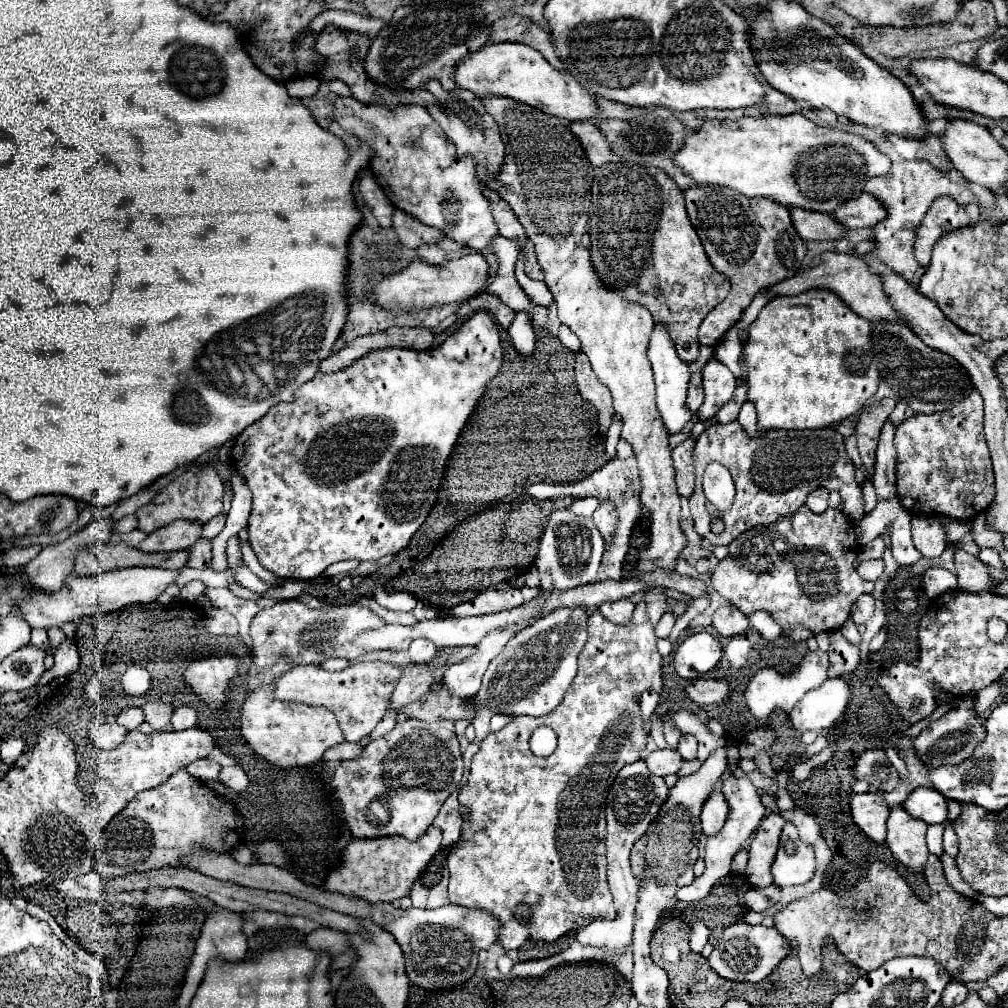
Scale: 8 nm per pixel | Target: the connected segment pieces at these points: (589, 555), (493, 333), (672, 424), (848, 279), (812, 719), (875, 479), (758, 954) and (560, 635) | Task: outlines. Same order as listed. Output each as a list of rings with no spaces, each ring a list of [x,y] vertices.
[[[568,508],[554,510],[548,516],[548,526],[540,538],[540,550],[534,560],[534,566],[540,572],[540,586],[544,590],[548,588],[566,590],[592,582],[600,568],[602,552],[604,552],[604,540],[598,528],[592,524],[592,518],[578,516]]]
[[[476,312],[470,316],[458,332],[454,332],[440,348],[436,350],[404,350],[404,348],[380,348],[380,350],[370,350],[358,360],[354,360],[350,366],[342,368],[340,372],[334,374],[316,374],[310,382],[302,384],[294,392],[294,402],[292,404],[276,404],[268,410],[264,418],[248,426],[236,440],[236,446],[232,450],[232,464],[238,466],[238,470],[244,474],[254,502],[252,502],[252,512],[248,518],[248,542],[252,550],[256,552],[260,564],[274,572],[280,578],[292,578],[292,580],[308,580],[316,578],[324,572],[328,564],[340,562],[340,560],[378,560],[388,554],[396,554],[402,548],[408,546],[410,538],[414,532],[422,526],[432,507],[434,500],[438,498],[438,492],[442,490],[442,474],[450,472],[450,460],[454,460],[454,450],[458,446],[458,440],[462,440],[462,432],[470,428],[470,412],[478,406],[482,400],[482,392],[486,392],[488,382],[498,374],[502,366],[502,346],[500,346],[500,332],[496,322],[488,312]]]
[[[662,324],[654,326],[652,340],[650,340],[650,346],[648,346],[648,356],[650,356],[650,362],[652,362],[652,370],[654,370],[654,380],[656,380],[656,404],[658,404],[658,412],[662,416],[662,420],[664,420],[664,426],[666,426],[668,434],[676,434],[688,422],[692,422],[692,418],[694,418],[694,414],[686,406],[686,390],[688,390],[690,370],[676,356],[674,344],[672,344],[672,340],[666,334],[666,330],[664,330]]]
[[[822,252],[820,258],[812,260],[812,266],[808,266],[804,270],[804,274],[796,274],[794,278],[786,278],[774,286],[770,286],[766,292],[778,294],[778,296],[798,296],[802,292],[808,290],[830,290],[836,296],[840,296],[844,300],[844,304],[854,310],[856,314],[864,316],[866,320],[874,322],[874,320],[900,320],[898,314],[894,312],[894,308],[890,306],[880,278],[876,274],[872,274],[868,270],[868,266],[864,264],[864,260],[852,256],[852,254],[838,254],[838,252]]]
[[[828,678],[820,688],[808,692],[790,712],[796,730],[824,730],[848,708],[852,686],[844,678]]]
[[[886,422],[878,442],[876,466],[872,476],[872,484],[876,488],[878,500],[888,500],[896,496],[896,450],[892,440],[894,440],[894,426]]]
[[[736,922],[730,924],[722,938],[716,942],[712,954],[708,956],[708,964],[712,970],[726,980],[740,980],[740,982],[760,982],[764,980],[786,956],[790,954],[790,942],[776,928],[766,928],[764,924],[748,924]]]
[[[582,606],[558,608],[558,610],[550,612],[548,616],[540,618],[538,622],[534,622],[532,626],[518,632],[514,638],[508,640],[506,648],[488,666],[480,692],[476,696],[464,700],[466,708],[470,708],[474,712],[488,708],[494,714],[506,714],[506,716],[518,716],[518,714],[544,716],[544,714],[548,714],[556,704],[560,704],[566,688],[572,684],[572,680],[576,676],[576,658],[586,642],[586,618],[588,618],[586,608],[582,608]]]

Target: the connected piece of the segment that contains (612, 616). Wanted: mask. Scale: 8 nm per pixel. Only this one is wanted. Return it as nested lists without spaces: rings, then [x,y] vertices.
[[[616,600],[616,602],[604,602],[598,606],[598,612],[606,616],[614,624],[626,624],[630,622],[630,616],[634,612],[634,604],[630,600]]]

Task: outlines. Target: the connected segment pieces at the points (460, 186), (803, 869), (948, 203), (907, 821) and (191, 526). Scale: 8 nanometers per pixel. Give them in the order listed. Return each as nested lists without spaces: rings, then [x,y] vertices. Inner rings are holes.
[[[338,98],[334,116],[348,134],[372,148],[374,156],[370,160],[370,170],[396,208],[418,218],[422,224],[434,226],[444,232],[446,238],[478,252],[494,234],[498,234],[490,204],[482,196],[480,182],[476,180],[474,160],[458,158],[454,142],[426,108],[398,106],[396,110],[388,110],[362,104],[354,98]]]
[[[786,822],[778,852],[772,864],[772,876],[776,886],[796,886],[804,884],[812,878],[816,870],[816,860],[814,860],[814,850],[806,844],[802,844],[798,830],[794,824]]]
[[[946,196],[934,200],[922,224],[916,230],[916,242],[914,242],[916,260],[926,268],[930,264],[932,246],[944,234],[964,228],[964,226],[968,226],[968,216],[962,206],[958,206],[952,198],[946,198]]]
[[[894,806],[888,818],[888,838],[886,844],[894,858],[904,864],[912,874],[918,874],[928,858],[926,848],[926,828],[922,820],[912,818],[904,808]]]
[[[174,520],[172,524],[166,524],[166,528],[160,528],[158,532],[148,534],[138,544],[138,550],[142,550],[142,552],[186,550],[200,538],[200,532],[202,532],[202,524],[200,522]]]

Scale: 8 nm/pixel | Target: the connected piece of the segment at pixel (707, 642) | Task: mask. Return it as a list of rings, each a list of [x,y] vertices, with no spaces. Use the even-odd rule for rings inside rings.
[[[708,632],[686,638],[674,652],[674,668],[680,678],[696,680],[704,676],[722,658],[722,644]]]

